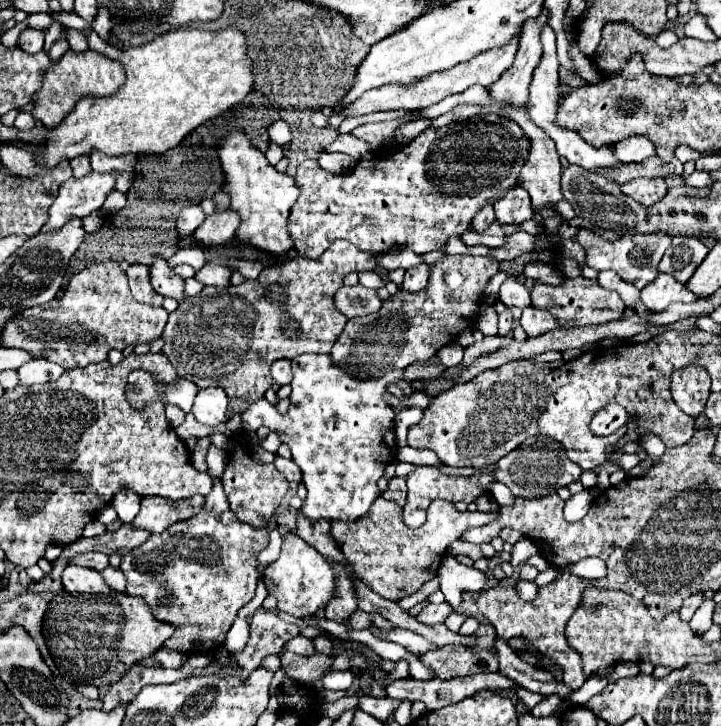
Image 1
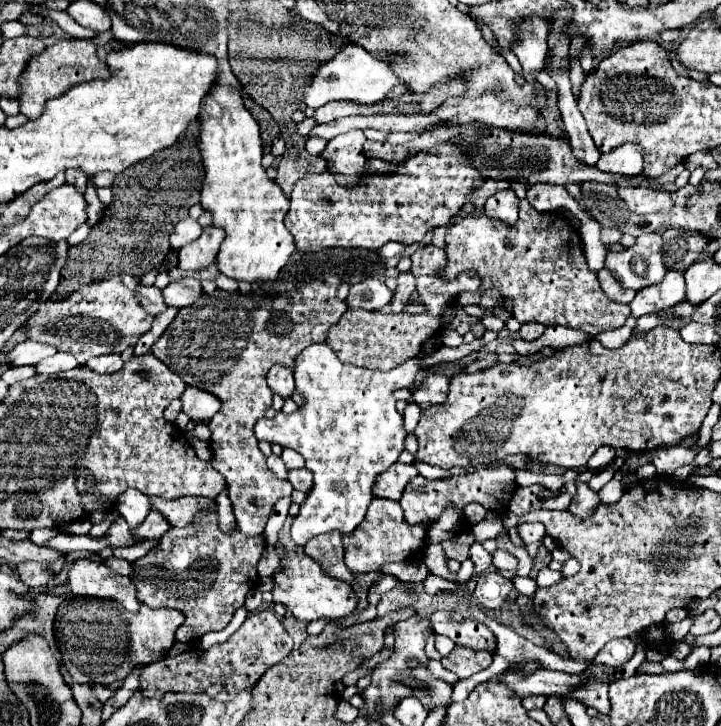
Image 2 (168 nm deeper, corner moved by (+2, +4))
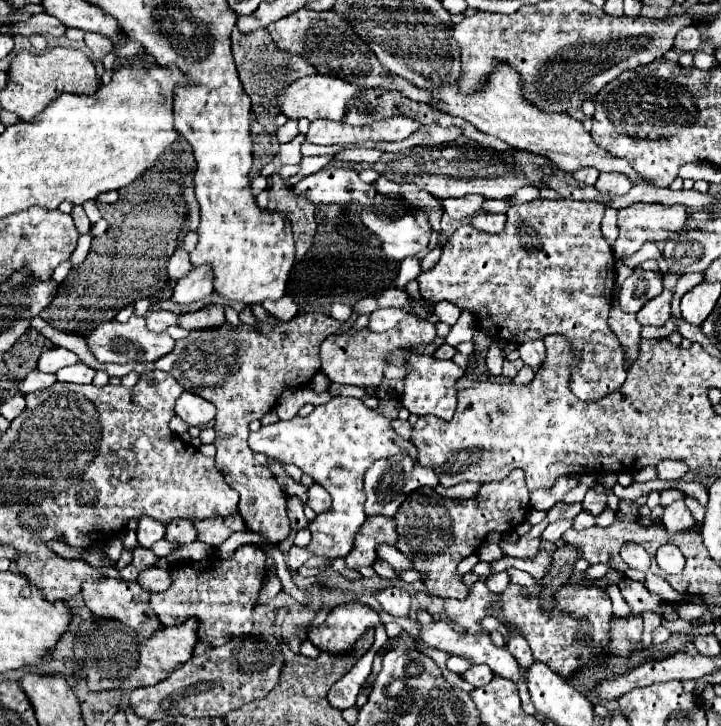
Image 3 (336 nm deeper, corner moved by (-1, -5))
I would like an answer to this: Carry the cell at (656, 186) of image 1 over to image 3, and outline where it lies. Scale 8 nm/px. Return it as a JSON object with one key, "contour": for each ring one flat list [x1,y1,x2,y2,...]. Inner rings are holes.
{"contour":[[631,204,619,210,619,236,613,242,615,258,627,258,637,252,645,242,663,242,667,238,675,238,687,220,687,210,683,206,663,206,663,204]]}

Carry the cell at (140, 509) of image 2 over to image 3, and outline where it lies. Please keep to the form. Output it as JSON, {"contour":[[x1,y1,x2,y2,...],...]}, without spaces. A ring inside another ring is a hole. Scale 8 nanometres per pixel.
{"contour":[[141,518,139,520,139,528,137,528,139,546,151,548,157,540,163,538,163,534,165,534,165,524,155,522,153,518]]}

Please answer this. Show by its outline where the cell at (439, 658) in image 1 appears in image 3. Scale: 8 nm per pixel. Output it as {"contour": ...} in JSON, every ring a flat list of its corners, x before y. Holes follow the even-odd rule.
{"contour":[[475,664,475,666,471,666,471,668,463,674,463,680,467,680,467,682,473,684,473,686,485,686,487,682,491,682,493,676,495,676,495,674,493,674,493,670,491,670,489,666,479,666,479,664]]}

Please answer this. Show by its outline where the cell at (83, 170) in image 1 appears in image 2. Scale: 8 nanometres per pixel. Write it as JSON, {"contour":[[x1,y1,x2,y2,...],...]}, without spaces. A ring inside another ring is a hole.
{"contour":[[68,169,66,171,66,181,74,183,80,191,84,191,86,183,88,183,88,177,86,177,86,173,82,169]]}

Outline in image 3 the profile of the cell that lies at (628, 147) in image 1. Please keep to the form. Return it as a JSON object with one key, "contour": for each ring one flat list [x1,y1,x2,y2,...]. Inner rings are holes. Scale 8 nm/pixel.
{"contour":[[609,172,609,174,601,174,595,188,607,196,607,198,615,198,615,196,623,196,631,190,631,180,625,174,617,174,617,172]]}

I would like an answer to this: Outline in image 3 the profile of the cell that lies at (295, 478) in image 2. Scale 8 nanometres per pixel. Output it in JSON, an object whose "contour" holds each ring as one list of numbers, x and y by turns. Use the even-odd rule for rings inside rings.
{"contour":[[313,484,309,488,309,502,307,502,307,506,311,506,317,514,319,512,327,512,331,508,331,496,327,494,327,490,323,486]]}

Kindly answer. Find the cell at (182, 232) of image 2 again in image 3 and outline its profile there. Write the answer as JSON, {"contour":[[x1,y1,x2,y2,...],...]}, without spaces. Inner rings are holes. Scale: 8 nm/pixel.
{"contour":[[177,248,177,250,175,250,175,254,173,254,173,256,171,256,171,260,169,260,169,266,167,266,169,280,177,282,177,280,179,280,179,278,183,278,189,270,191,270,189,254,187,254,183,248]]}

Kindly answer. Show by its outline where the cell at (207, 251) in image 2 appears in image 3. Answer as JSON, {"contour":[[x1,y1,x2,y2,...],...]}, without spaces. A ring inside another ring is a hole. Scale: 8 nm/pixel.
{"contour":[[205,264,193,268,185,278,177,282,171,300,175,304,193,304,207,298,211,292,213,292,213,272]]}

